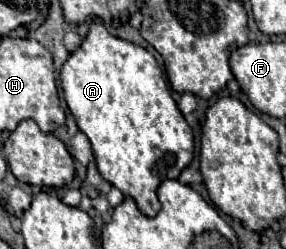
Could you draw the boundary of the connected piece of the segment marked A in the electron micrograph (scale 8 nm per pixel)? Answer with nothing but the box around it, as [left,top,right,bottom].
[59,22,193,218]

